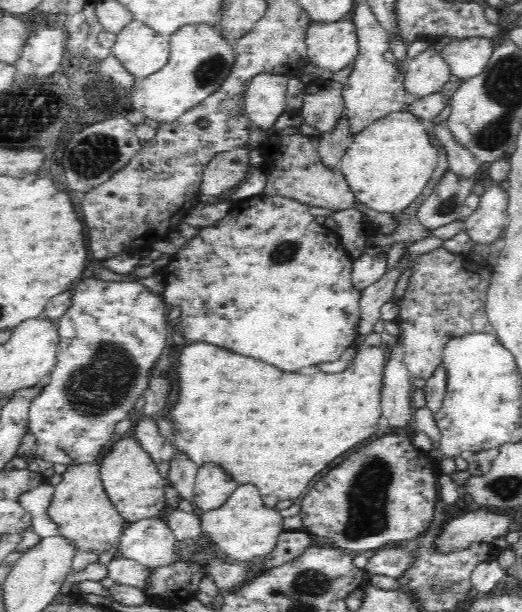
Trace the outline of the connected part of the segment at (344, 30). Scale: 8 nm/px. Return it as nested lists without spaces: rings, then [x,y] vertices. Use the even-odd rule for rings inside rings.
[[[310,20],[304,30],[305,56],[319,71],[339,72],[355,55],[356,29],[350,20]]]

